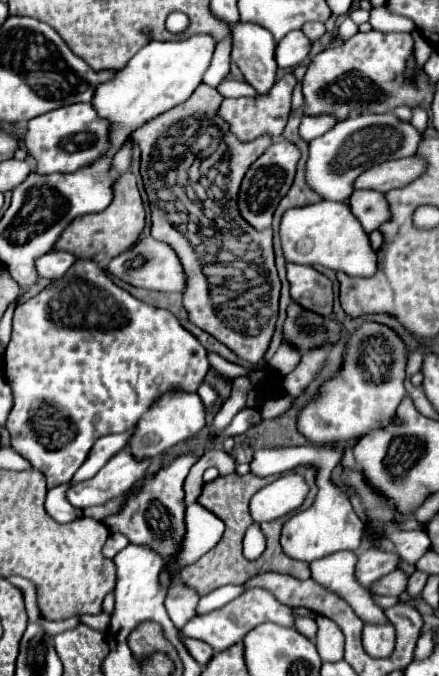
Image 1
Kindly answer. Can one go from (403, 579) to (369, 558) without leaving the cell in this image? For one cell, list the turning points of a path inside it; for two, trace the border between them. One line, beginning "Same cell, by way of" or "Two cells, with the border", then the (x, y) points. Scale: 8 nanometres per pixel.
Two cells, with the border (370, 589), (370, 587), (378, 579), (384, 578), (387, 574), (393, 573), (395, 570), (399, 569)

